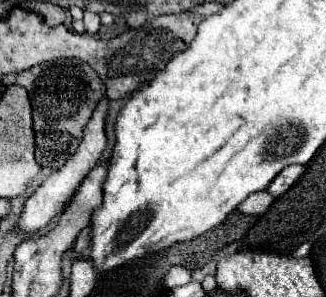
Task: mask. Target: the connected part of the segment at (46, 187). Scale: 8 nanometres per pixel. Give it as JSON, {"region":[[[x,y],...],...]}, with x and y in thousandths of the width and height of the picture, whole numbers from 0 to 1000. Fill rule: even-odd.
{"region":[[[316,330],[316,337],[298,350],[298,364],[285,370],[267,424],[255,431],[255,458],[248,458],[242,505],[236,505],[230,519],[218,519],[212,539],[206,539],[187,566],[175,566],[156,593],[144,593],[144,599],[126,613],[126,626],[95,653],[95,667],[77,680],[71,714],[64,714],[64,727],[58,727],[58,747],[52,747],[52,774],[58,774],[58,781],[107,788],[107,781],[144,768],[144,761],[150,761],[156,747],[169,747],[169,741],[193,721],[193,707],[218,687],[236,633],[248,626],[242,613],[255,613],[255,606],[273,593],[273,579],[298,559],[298,545],[310,539],[310,525],[316,525],[316,512],[322,512],[322,498],[328,498],[328,451],[322,451],[322,391],[328,391],[328,377],[334,377],[334,330]]]}

